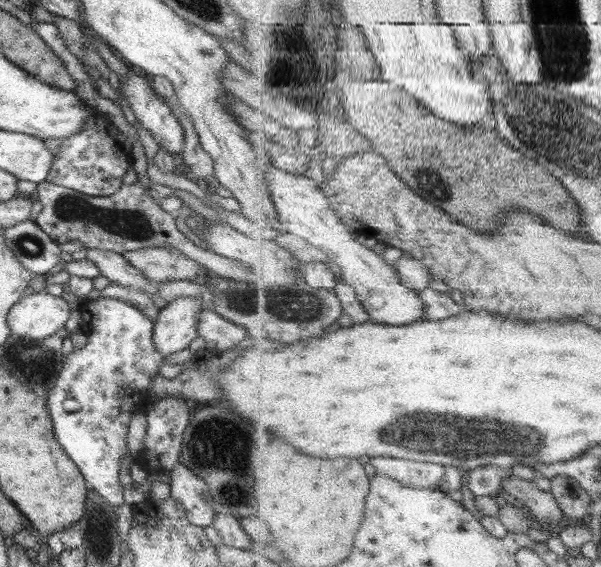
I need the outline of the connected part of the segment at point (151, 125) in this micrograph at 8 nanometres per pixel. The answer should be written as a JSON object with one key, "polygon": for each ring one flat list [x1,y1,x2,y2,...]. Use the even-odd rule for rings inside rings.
{"polygon":[[130,69,119,81,122,97,154,142,170,154,180,154,185,132,167,107,166,99,156,94,141,75,132,74]]}

